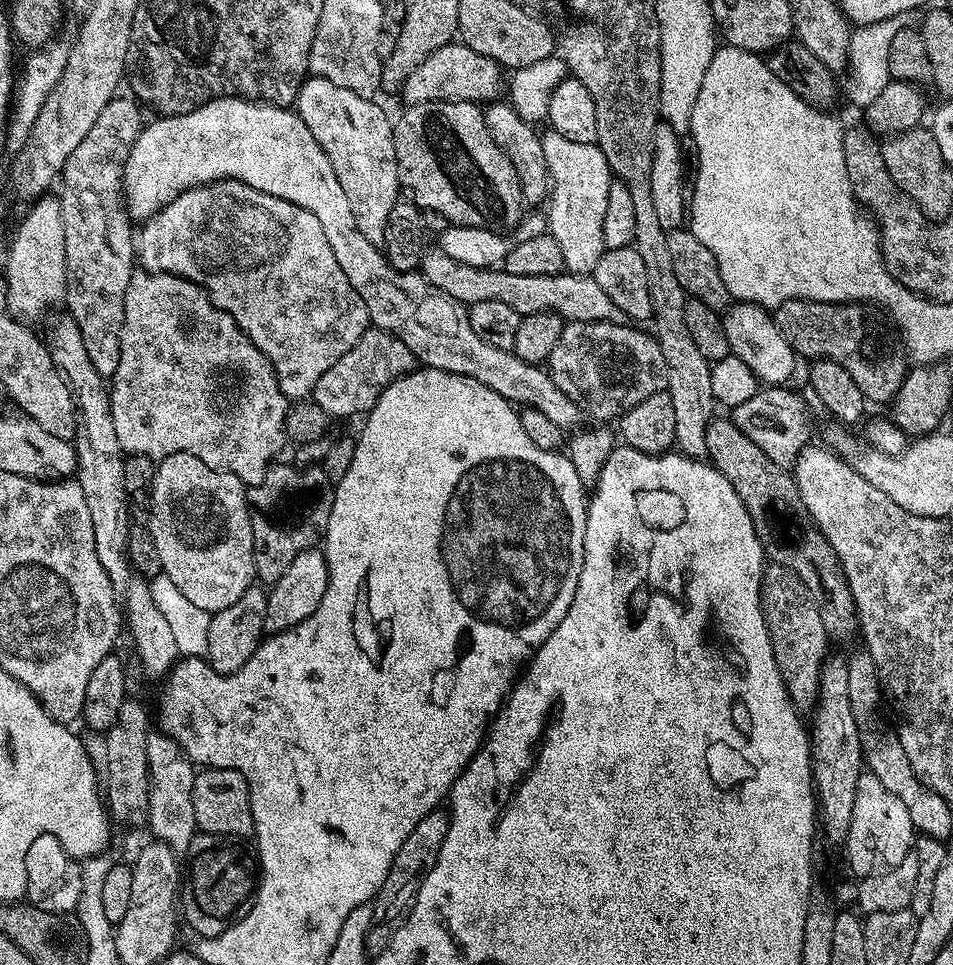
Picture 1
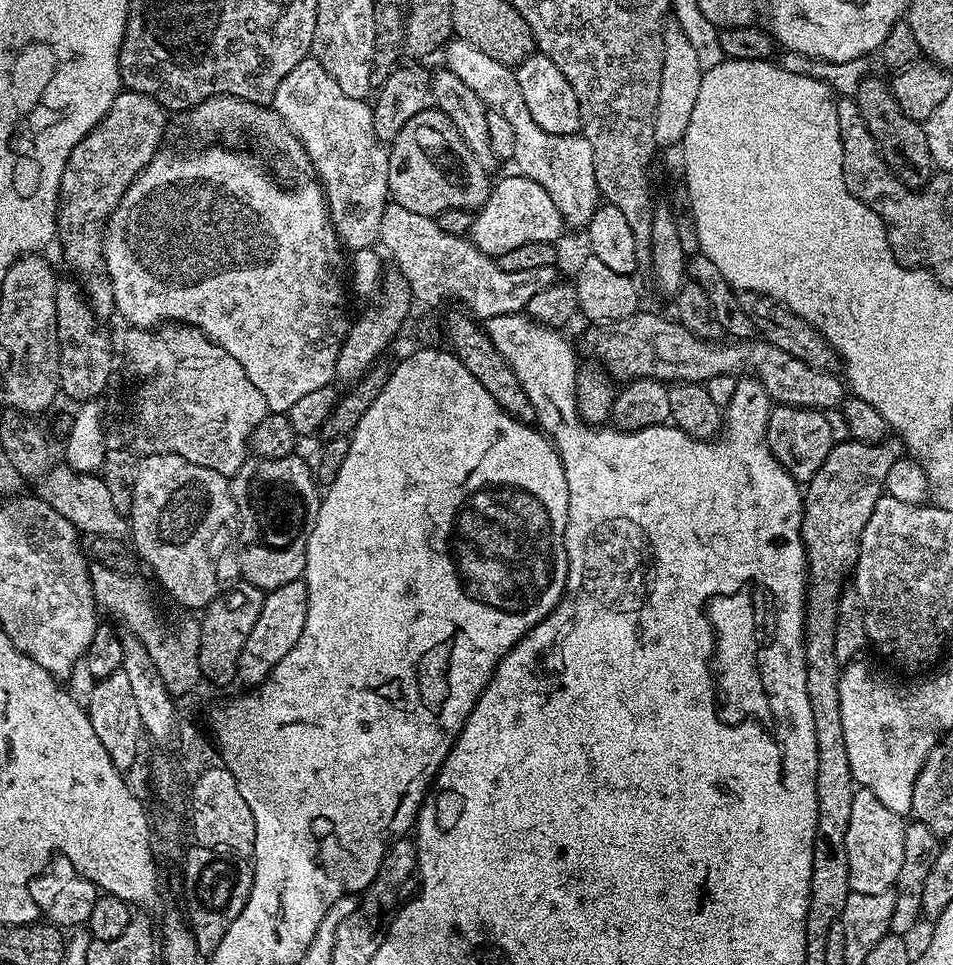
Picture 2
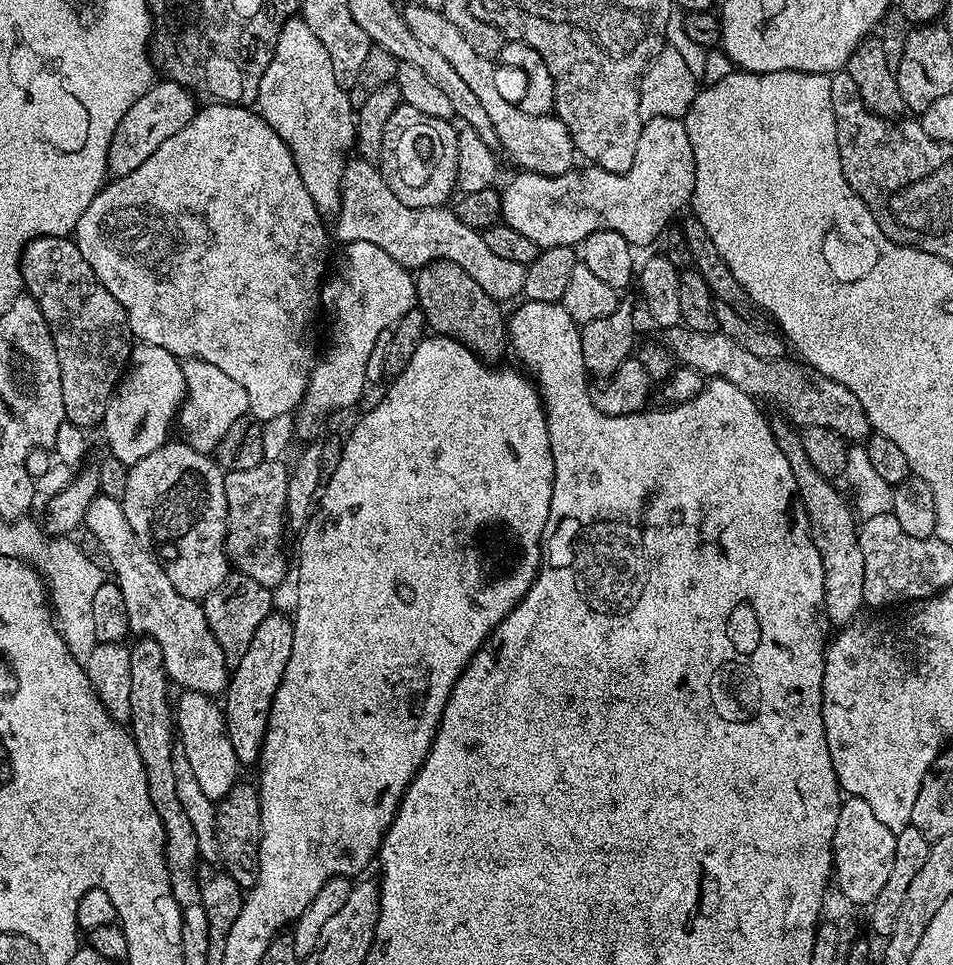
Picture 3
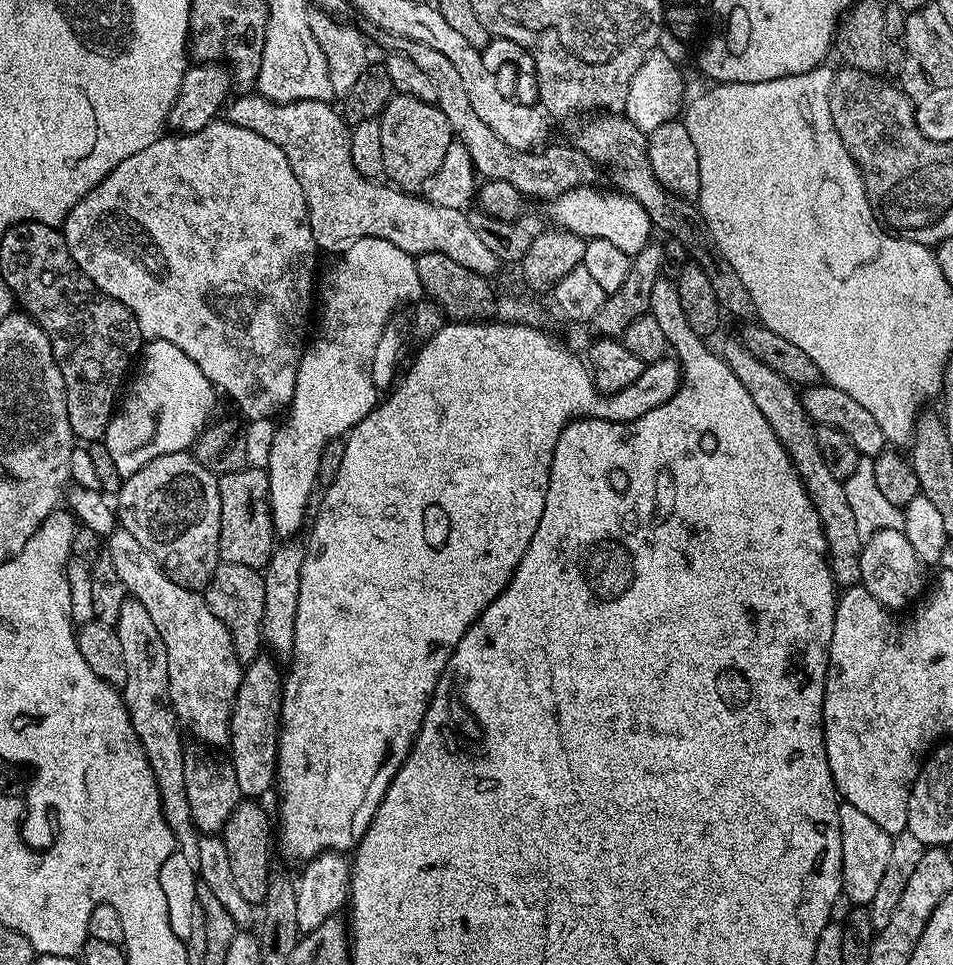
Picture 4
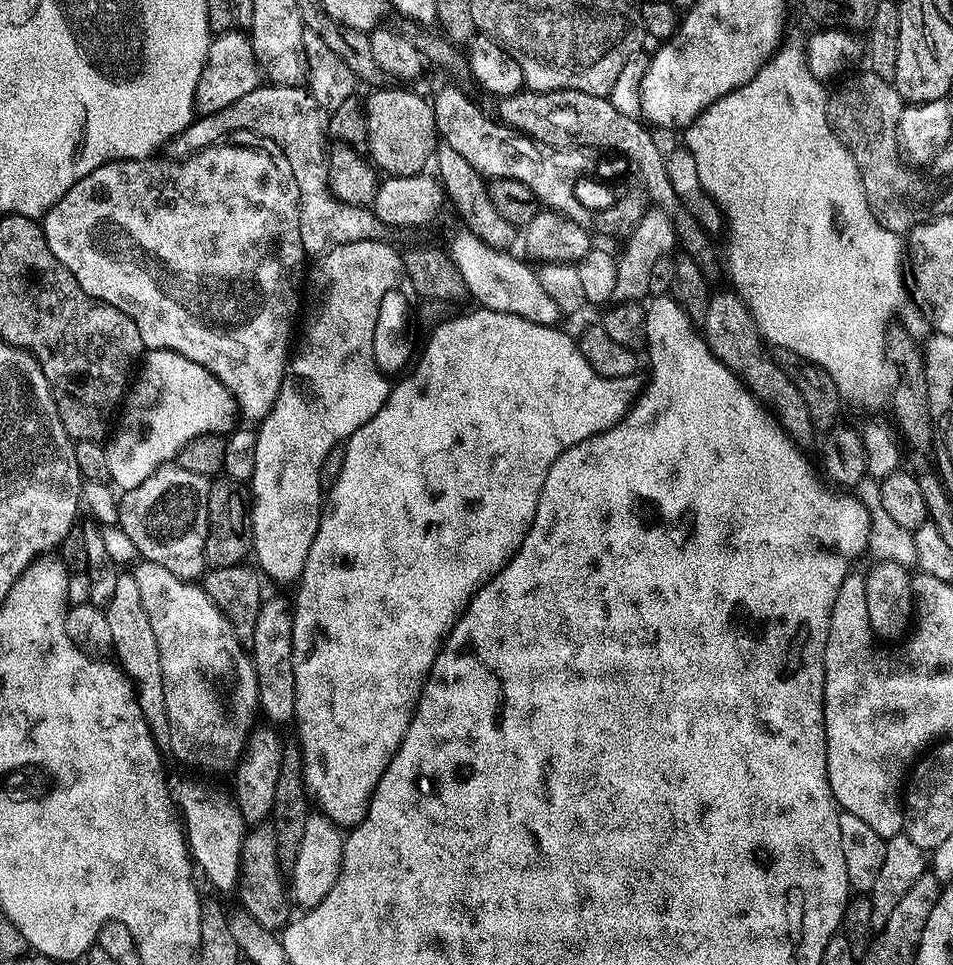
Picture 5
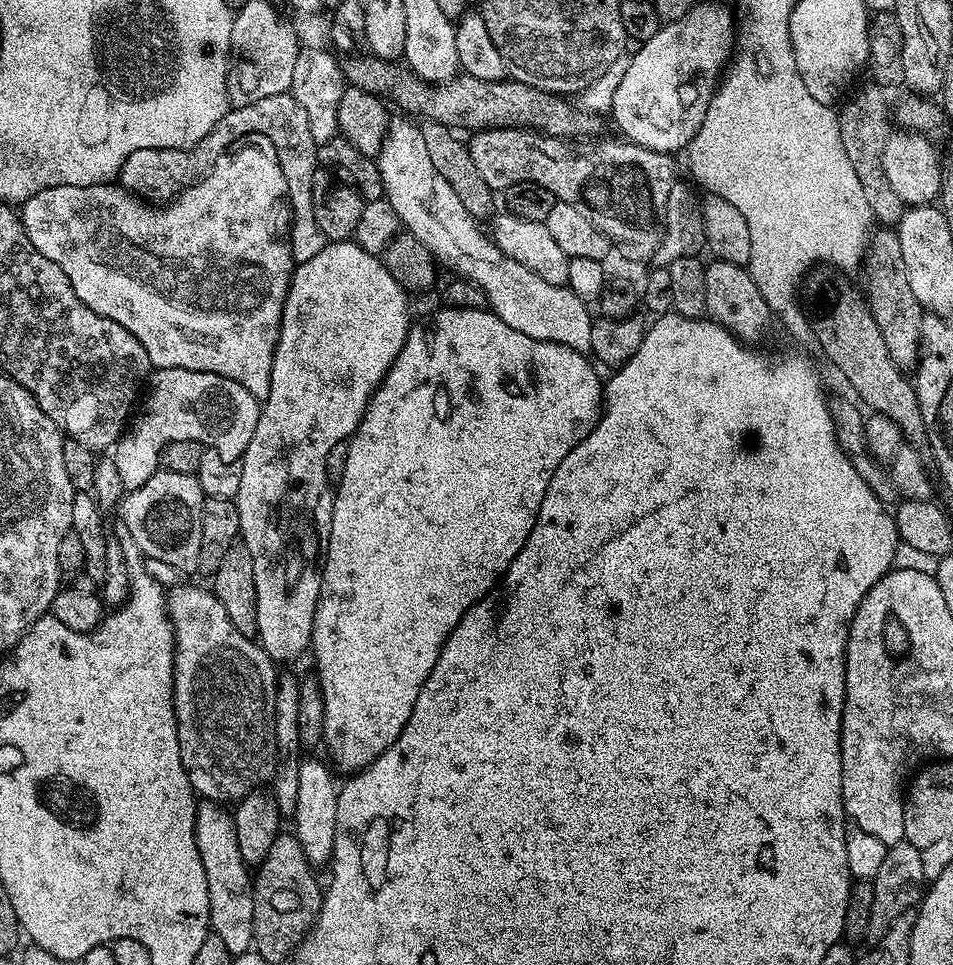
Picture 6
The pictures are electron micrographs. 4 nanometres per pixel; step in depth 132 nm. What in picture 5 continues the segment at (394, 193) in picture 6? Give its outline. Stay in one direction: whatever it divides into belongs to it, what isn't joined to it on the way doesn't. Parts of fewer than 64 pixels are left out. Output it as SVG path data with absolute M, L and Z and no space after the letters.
M470 230L463 231L453 238L450 255L462 274L467 295L473 296L479 307L514 314L539 324L556 326L561 323L562 313L558 302L554 302L554 298L542 290L542 282L538 282L533 265L523 264L518 257L512 256L516 254L511 251L482 242L482 238Z

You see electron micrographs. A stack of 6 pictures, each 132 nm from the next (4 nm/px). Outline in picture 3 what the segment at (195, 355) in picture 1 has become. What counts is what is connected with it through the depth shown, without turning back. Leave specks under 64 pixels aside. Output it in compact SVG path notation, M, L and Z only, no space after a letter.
M188 358L183 361L182 367L187 391L178 413L178 428L180 424L183 443L189 444L196 452L215 453L222 438L226 438L226 430L230 430L238 418L249 415L246 390L238 386L230 374L222 374L218 366L205 360Z

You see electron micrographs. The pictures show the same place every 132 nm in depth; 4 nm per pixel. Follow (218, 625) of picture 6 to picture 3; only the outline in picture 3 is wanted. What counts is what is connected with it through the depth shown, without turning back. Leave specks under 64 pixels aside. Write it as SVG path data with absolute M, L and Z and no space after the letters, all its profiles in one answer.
M103 494L95 496L84 515L84 524L87 531L93 532L98 542L102 542L102 550L106 550L110 558L111 575L116 575L113 576L114 583L122 590L122 598L126 598L129 629L162 646L164 669L168 671L169 681L173 685L181 684L181 689L190 692L219 697L228 687L230 666L222 654L222 646L218 646L218 638L214 638L206 622L203 603L174 590L174 582L166 578L156 557L141 544L134 530L130 530L121 501Z

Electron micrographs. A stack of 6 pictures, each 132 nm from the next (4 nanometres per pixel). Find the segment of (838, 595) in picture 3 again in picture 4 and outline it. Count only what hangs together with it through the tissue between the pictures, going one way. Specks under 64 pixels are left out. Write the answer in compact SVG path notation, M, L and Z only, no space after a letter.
M732 338L724 344L722 358L730 366L730 370L746 386L746 394L754 398L754 406L758 406L762 418L766 418L768 428L774 430L778 442L782 442L782 450L792 460L798 478L803 482L806 494L814 506L828 543L828 565L832 568L832 579L841 589L851 588L860 584L860 549L862 537L854 522L853 511L850 510L846 490L843 483L834 474L830 474L822 454L818 450L816 428L800 401L800 392L782 374L770 370L770 366L758 362L746 346L742 346L739 338Z

